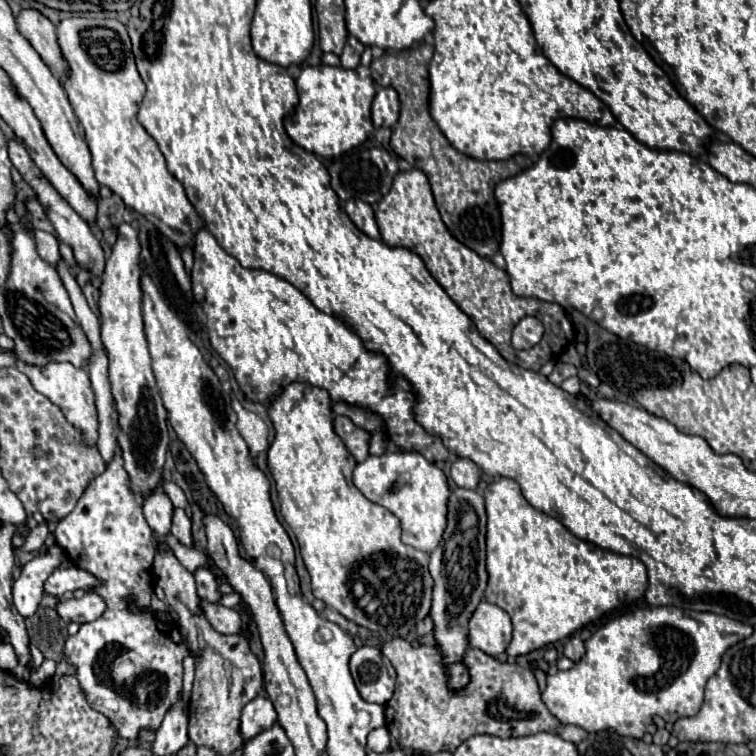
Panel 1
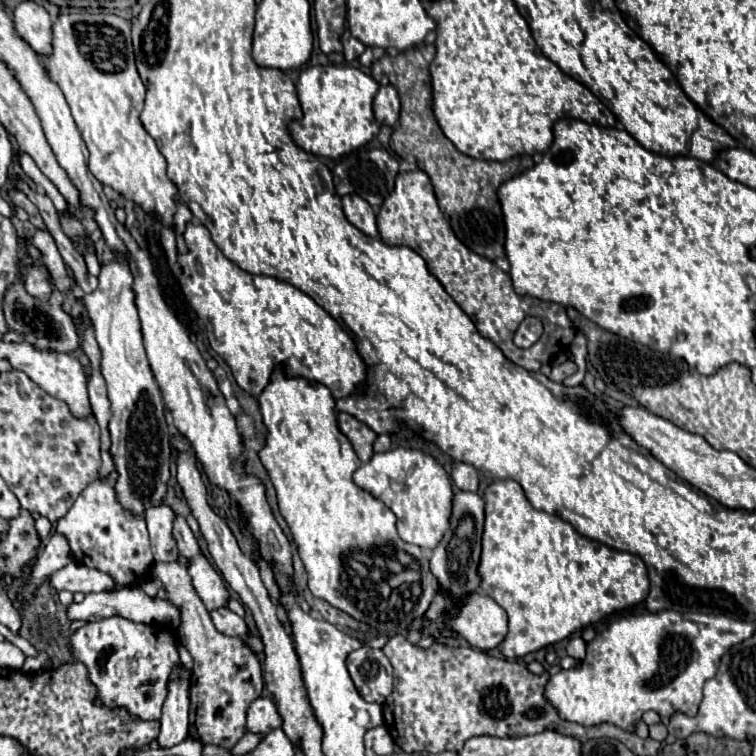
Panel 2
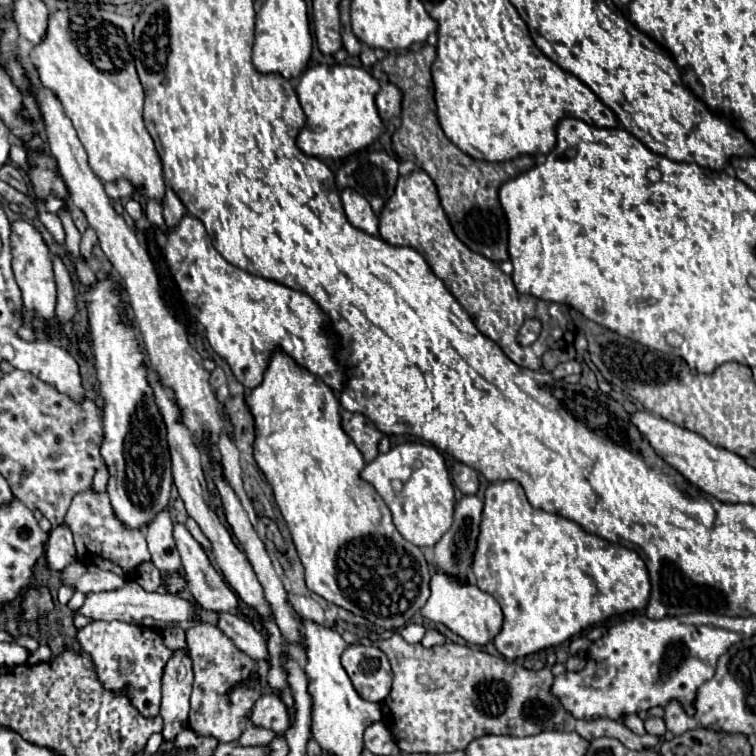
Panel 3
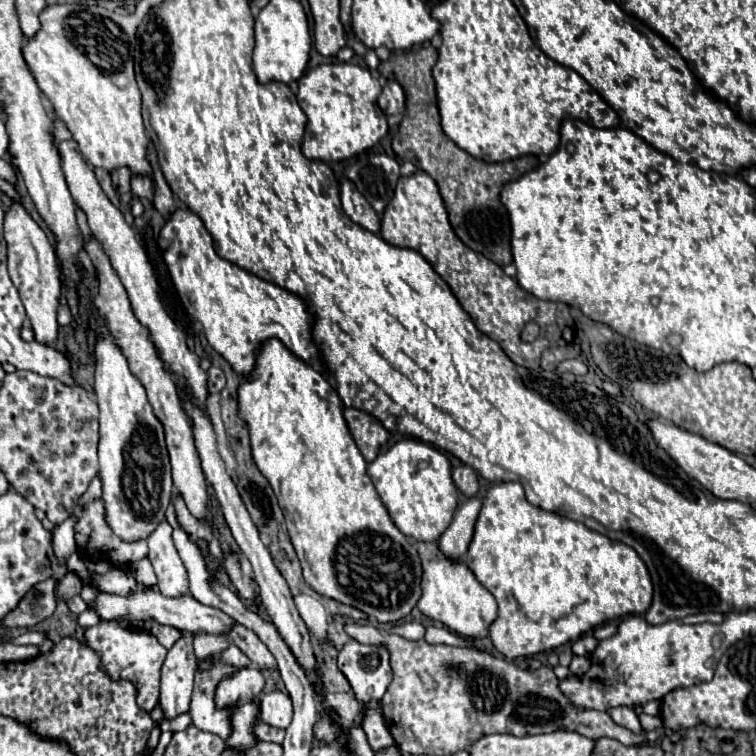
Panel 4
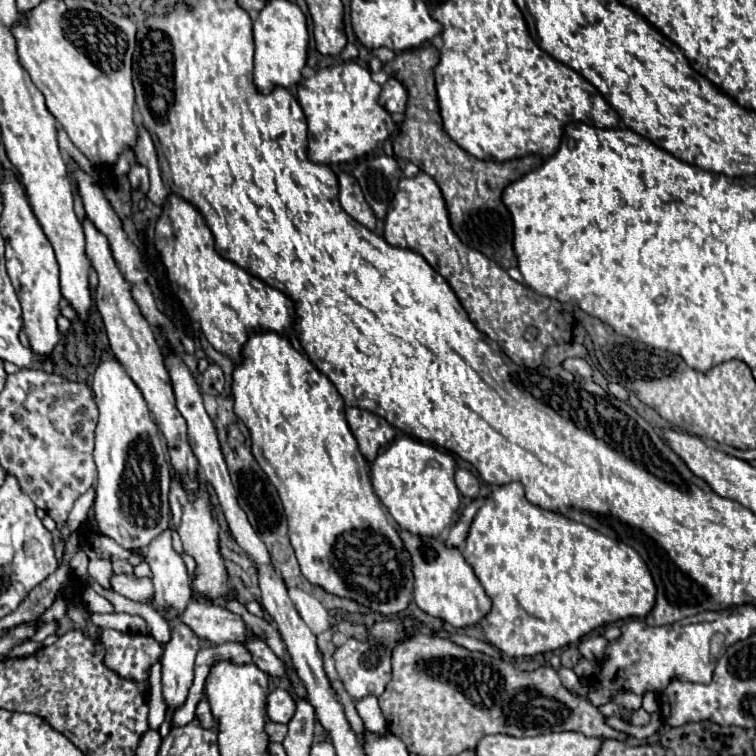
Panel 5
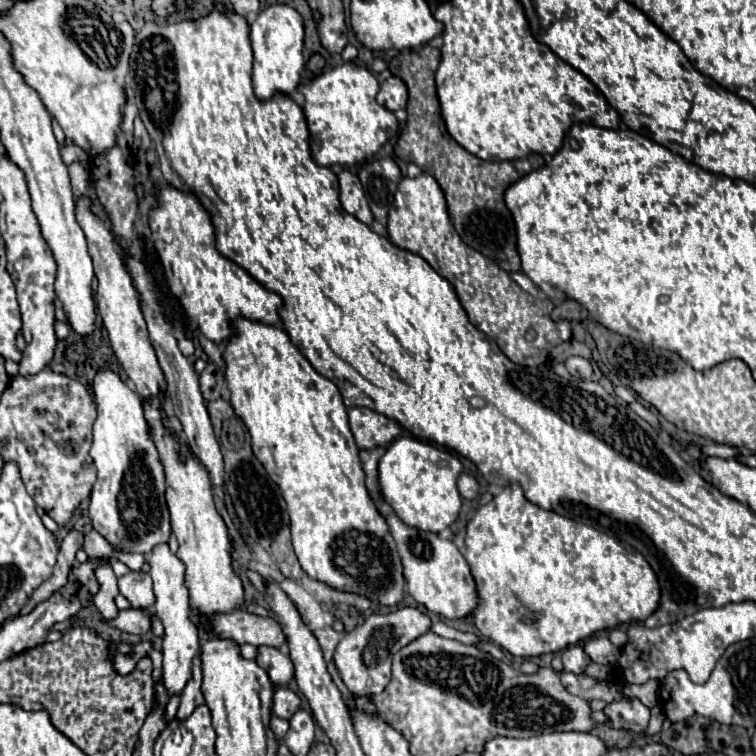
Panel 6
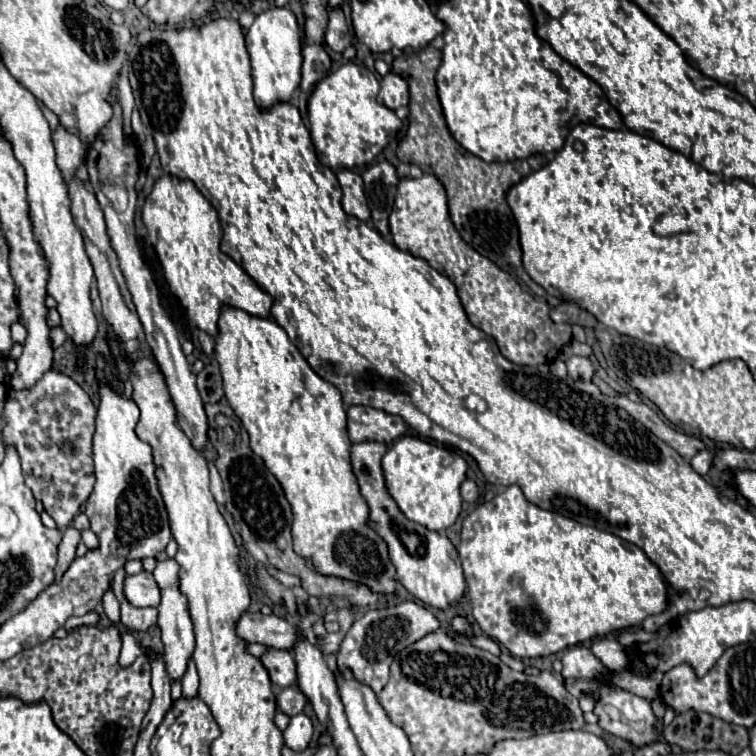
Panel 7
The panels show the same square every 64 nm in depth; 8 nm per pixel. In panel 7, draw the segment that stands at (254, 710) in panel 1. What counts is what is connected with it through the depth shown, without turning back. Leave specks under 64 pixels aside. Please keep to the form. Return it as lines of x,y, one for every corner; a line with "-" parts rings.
294,684
294,686
288,686
280,692
278,696
278,708
282,712
286,712
288,716
294,716
294,714
300,714
306,706
308,698
302,694
302,690

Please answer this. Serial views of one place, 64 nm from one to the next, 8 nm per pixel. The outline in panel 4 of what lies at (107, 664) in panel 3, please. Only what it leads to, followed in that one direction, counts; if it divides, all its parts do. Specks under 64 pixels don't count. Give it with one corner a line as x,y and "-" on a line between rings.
102,622
86,630
86,642
102,658
102,668
114,680
130,680
138,688
138,704
142,710
150,712
160,698
160,668
164,664
166,648
146,630
122,628
114,622

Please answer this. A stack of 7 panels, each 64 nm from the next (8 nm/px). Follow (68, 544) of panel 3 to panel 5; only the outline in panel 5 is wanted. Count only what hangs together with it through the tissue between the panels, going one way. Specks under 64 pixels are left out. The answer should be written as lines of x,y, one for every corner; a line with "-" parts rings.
90,488
86,494
82,494
82,496
76,500
76,504
74,504
70,516
68,516
66,528
62,530
62,538
64,538
64,540
66,540
74,530
78,530
78,526
86,520
88,512
90,512
90,508
92,508
92,500
94,500
94,488

